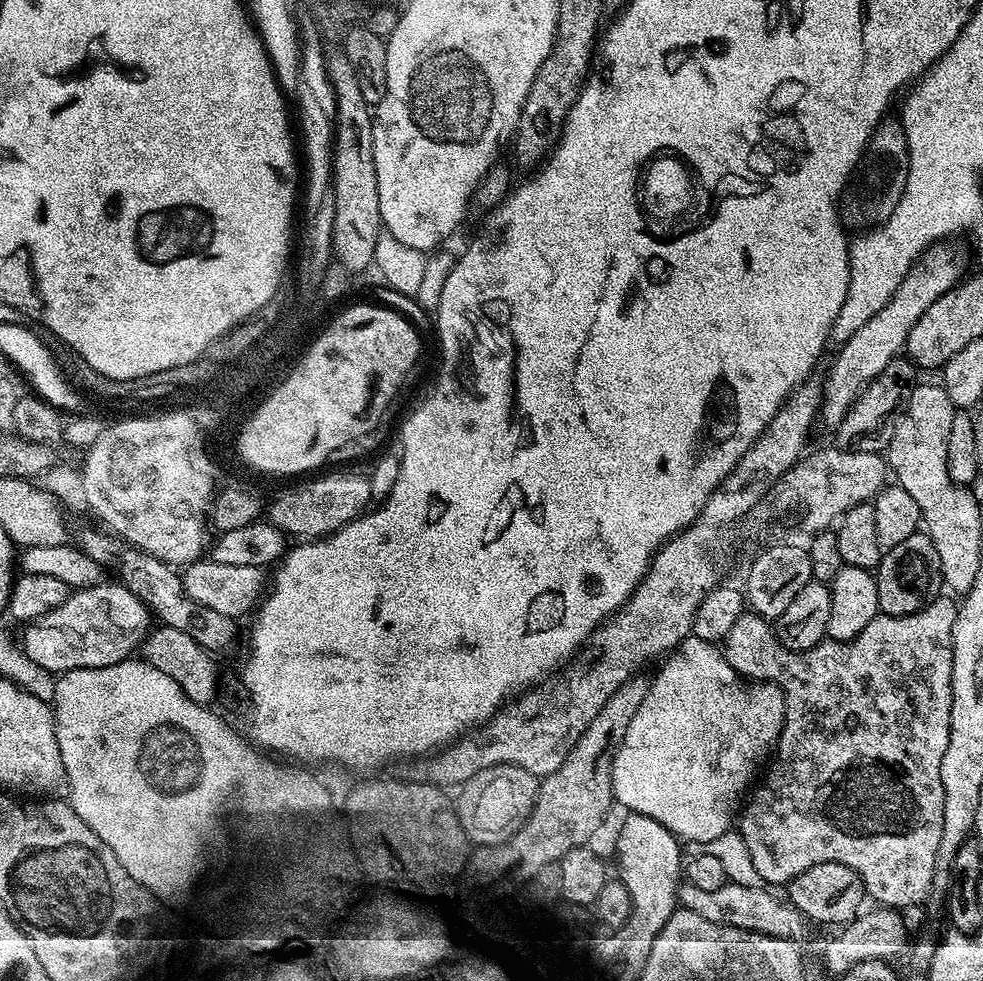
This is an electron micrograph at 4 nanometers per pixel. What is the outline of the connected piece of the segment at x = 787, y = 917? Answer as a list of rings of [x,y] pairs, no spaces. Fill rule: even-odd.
[[[684,882],[679,885],[678,900],[683,907],[710,918],[715,924],[729,924],[732,928],[746,928],[767,936],[803,941],[804,931],[810,927],[809,921],[793,903],[784,898],[779,900],[772,892],[775,891],[756,884],[729,882],[718,886],[716,890],[704,890],[692,883]]]

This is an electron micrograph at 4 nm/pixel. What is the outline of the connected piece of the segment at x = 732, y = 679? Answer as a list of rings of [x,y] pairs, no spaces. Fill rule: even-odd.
[[[694,634],[687,636],[679,649],[671,653],[660,666],[660,673],[656,677],[654,675],[651,677],[648,693],[646,698],[642,698],[642,706],[638,706],[638,714],[634,714],[634,722],[630,722],[630,730],[626,730],[624,745],[616,750],[616,757],[612,763],[612,793],[619,803],[621,800],[625,804],[628,812],[646,814],[662,822],[664,826],[675,832],[677,837],[683,838],[685,841],[687,841],[686,839],[697,840],[700,846],[706,846],[714,838],[726,834],[733,827],[734,821],[741,811],[742,801],[749,789],[753,787],[752,779],[755,778],[760,763],[764,759],[767,761],[770,753],[775,749],[780,739],[780,731],[784,729],[784,715],[786,714],[784,692],[771,682],[749,682],[745,677],[739,676],[734,670],[734,666],[730,666],[730,662],[724,657],[723,651],[713,641],[703,640]]]

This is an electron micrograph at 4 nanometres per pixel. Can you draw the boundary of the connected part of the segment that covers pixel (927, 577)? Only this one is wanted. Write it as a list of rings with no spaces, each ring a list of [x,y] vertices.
[[[917,530],[893,548],[887,549],[881,555],[874,575],[878,586],[880,612],[885,616],[914,614],[941,595],[945,587],[942,558],[938,558],[938,549],[924,530]]]

